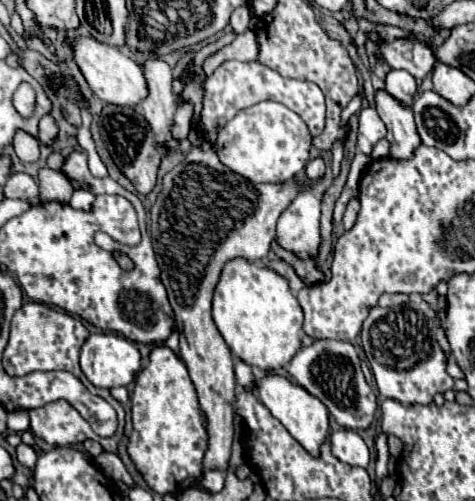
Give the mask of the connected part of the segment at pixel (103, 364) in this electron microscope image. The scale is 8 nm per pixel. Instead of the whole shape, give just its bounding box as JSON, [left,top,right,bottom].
[81,334,141,388]

